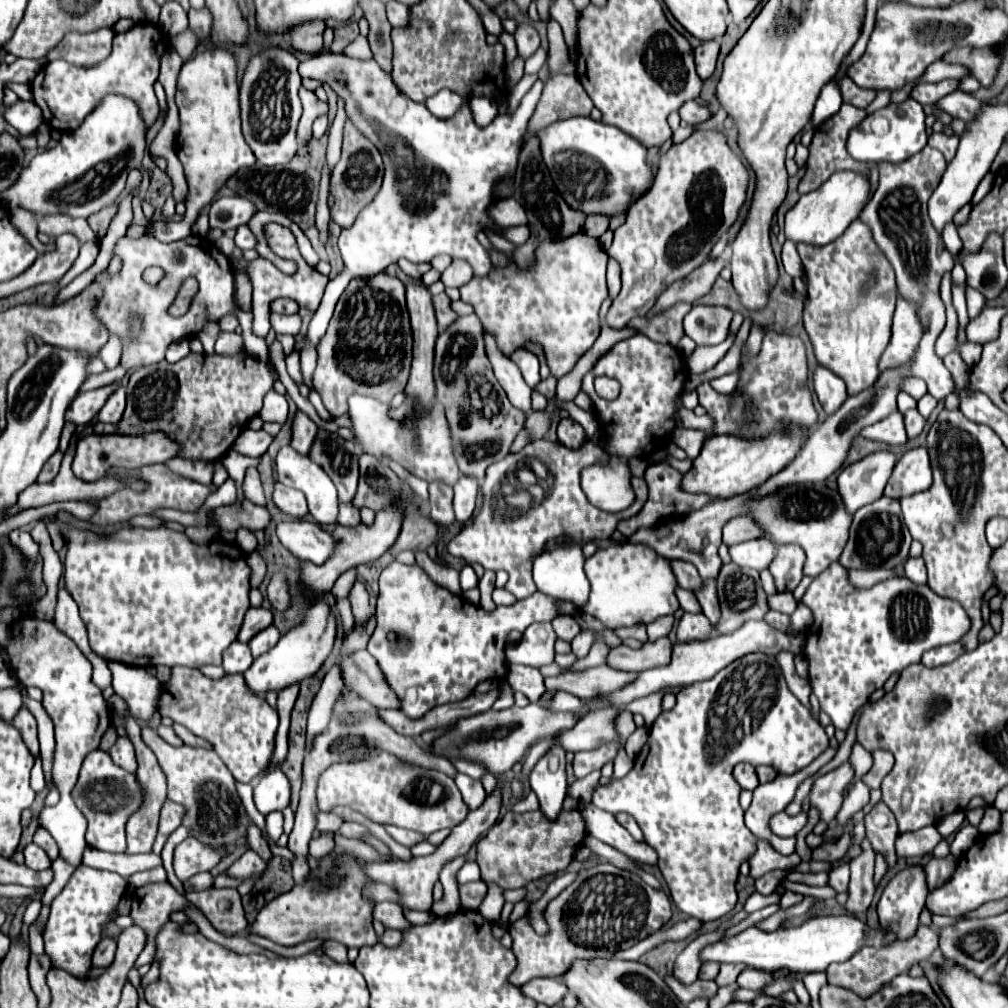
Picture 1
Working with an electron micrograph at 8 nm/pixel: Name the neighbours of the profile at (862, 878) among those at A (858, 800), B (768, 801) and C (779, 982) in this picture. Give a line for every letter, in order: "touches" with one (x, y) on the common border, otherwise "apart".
A: apart
B: apart
C: apart

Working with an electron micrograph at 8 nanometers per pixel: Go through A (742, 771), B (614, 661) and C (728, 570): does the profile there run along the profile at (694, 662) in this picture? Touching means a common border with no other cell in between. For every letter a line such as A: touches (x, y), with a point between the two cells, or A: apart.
A: apart
B: touches (661, 665)
C: touches (738, 628)

